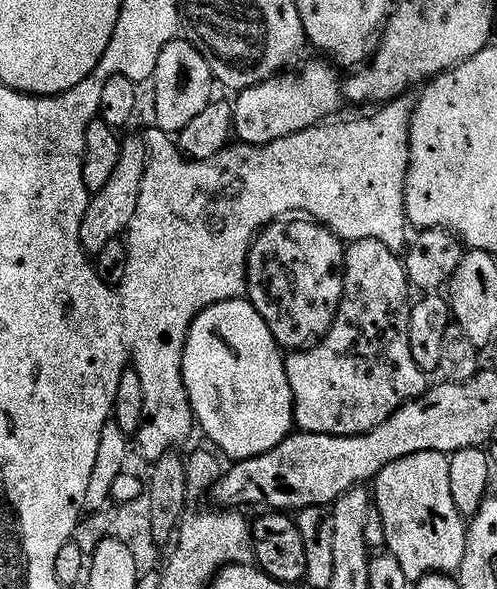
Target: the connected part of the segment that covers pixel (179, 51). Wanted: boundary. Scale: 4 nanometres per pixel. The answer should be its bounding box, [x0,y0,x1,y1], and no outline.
[154,37,216,133]

